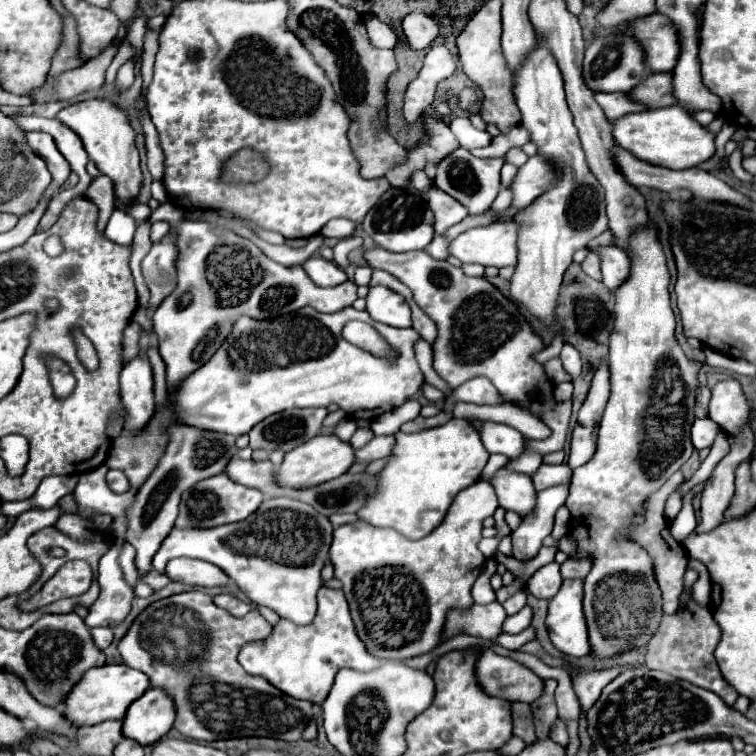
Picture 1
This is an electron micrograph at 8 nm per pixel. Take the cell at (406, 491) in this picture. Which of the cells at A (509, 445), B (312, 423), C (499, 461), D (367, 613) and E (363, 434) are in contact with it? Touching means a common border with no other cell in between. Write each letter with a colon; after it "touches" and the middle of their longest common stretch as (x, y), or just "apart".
A: touches (482, 441)
B: apart
C: touches (485, 465)
D: touches (432, 530)
E: apart

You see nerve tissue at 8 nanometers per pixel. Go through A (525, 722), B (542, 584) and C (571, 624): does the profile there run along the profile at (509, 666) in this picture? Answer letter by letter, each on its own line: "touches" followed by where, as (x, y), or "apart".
A: touches (522, 701)
B: apart
C: apart

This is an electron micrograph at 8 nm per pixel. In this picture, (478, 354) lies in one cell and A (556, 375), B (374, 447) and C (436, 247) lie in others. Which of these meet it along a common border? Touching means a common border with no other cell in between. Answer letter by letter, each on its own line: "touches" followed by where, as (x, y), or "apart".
A: touches (547, 375)
B: apart
C: touches (432, 256)

